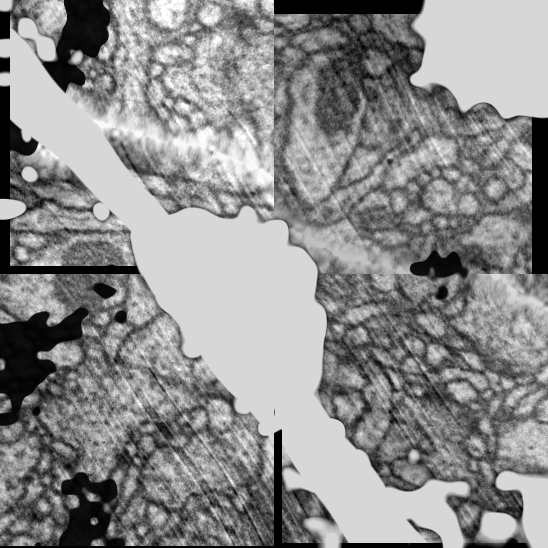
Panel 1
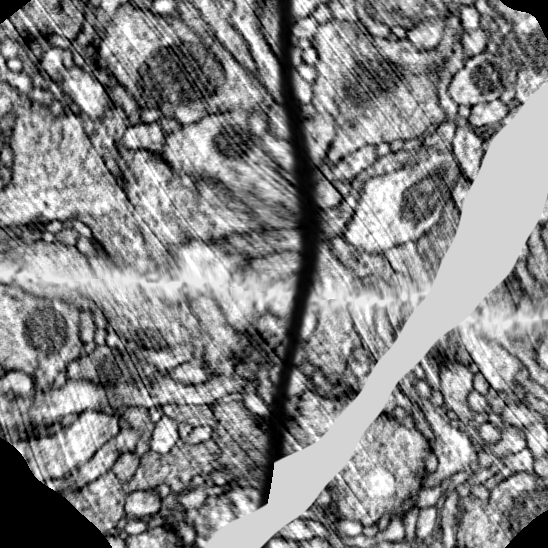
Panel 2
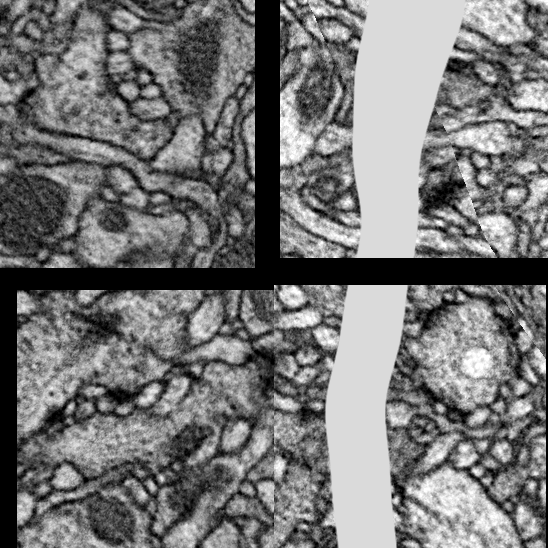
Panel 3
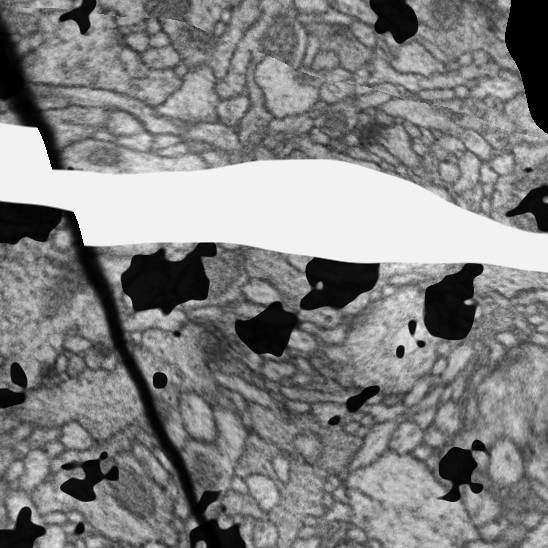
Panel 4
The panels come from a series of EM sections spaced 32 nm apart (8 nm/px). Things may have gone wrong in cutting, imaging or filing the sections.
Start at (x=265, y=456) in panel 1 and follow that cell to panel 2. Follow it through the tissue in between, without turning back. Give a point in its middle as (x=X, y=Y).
(x=166, y=360)

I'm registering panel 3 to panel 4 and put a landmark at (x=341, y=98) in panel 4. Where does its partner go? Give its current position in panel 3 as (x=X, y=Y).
(x=339, y=150)

